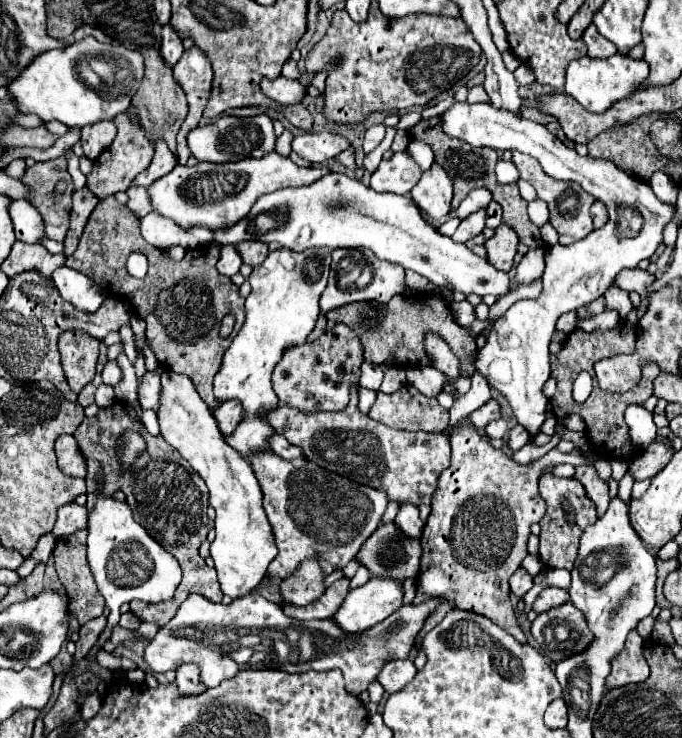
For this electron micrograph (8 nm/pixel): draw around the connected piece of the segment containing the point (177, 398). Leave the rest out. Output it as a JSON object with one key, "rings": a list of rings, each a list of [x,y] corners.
{"rings":[[[164,370],[161,390],[157,412],[161,435],[181,453],[183,459],[191,463],[211,493],[209,501],[215,509],[215,539],[211,543],[211,557],[215,561],[221,591],[233,599],[243,597],[259,585],[259,581],[267,575],[267,565],[277,555],[271,523],[263,509],[261,487],[257,485],[249,463],[223,441],[215,417],[185,375],[173,375],[172,371]]]}

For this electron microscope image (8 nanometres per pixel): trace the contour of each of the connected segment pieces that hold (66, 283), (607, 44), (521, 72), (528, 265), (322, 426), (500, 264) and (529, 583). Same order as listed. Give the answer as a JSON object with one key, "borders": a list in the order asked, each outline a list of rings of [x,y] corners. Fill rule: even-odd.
{"borders":[[[[61,267],[57,273],[53,273],[53,285],[61,293],[63,301],[71,303],[77,311],[87,315],[95,313],[105,301],[105,291],[99,285],[69,267]]],[[[589,25],[581,37],[587,45],[587,55],[589,57],[611,57],[617,53],[617,49],[613,47],[613,43],[609,39],[605,39],[603,35],[599,35],[595,25]]],[[[521,63],[515,71],[513,71],[513,75],[515,75],[515,79],[517,79],[517,83],[519,85],[531,85],[533,83],[533,71],[529,69],[529,65],[525,65],[525,63]]],[[[529,249],[525,253],[525,261],[521,259],[521,263],[517,265],[517,281],[519,283],[531,283],[535,279],[541,277],[543,269],[545,269],[545,261],[543,261],[543,255],[545,255],[545,249]]],[[[357,385],[351,387],[351,401],[341,413],[305,413],[281,405],[273,413],[269,413],[269,425],[273,425],[275,431],[283,433],[291,445],[301,447],[309,461],[327,471],[333,461],[341,461],[341,465],[337,465],[333,473],[345,475],[369,487],[381,487],[389,493],[391,499],[397,499],[399,503],[409,501],[415,505],[429,505],[437,489],[437,477],[443,469],[449,467],[451,459],[449,435],[397,431],[391,427],[383,427],[369,415],[363,415],[357,407]],[[339,417],[341,429],[337,429]]],[[[507,225],[497,227],[495,235],[491,239],[487,239],[487,243],[485,243],[487,261],[501,271],[509,271],[513,267],[517,243],[519,243],[519,237],[517,237],[517,233],[513,233],[513,229],[509,229]]],[[[517,569],[513,573],[513,577],[509,579],[509,585],[511,585],[511,593],[515,597],[523,597],[533,587],[533,577],[529,577],[527,573],[521,573],[521,569]]]]}

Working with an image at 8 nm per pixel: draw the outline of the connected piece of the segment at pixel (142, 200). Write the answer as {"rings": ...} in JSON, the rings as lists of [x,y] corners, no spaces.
{"rings":[[[129,187],[127,189],[127,195],[129,195],[129,201],[127,201],[127,207],[137,215],[137,217],[145,217],[147,213],[151,213],[151,197],[147,193],[147,189],[133,189]]]}

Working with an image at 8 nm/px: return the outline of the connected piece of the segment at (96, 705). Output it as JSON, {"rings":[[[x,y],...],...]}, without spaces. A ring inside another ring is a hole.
{"rings":[[[97,691],[87,693],[87,695],[83,697],[81,705],[79,705],[79,713],[81,713],[81,717],[83,717],[85,721],[91,719],[91,717],[95,717],[99,709],[101,709],[101,695],[99,695]]]}

